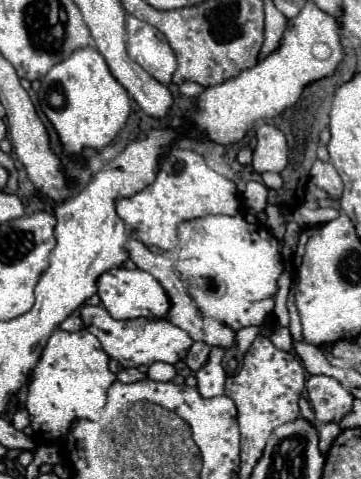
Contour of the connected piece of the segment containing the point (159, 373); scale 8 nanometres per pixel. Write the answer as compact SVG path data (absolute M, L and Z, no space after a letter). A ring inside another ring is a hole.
M155 362L155 364L149 366L147 376L149 376L151 380L157 380L157 382L169 382L169 380L173 380L173 376L175 376L175 368L173 368L171 364Z

